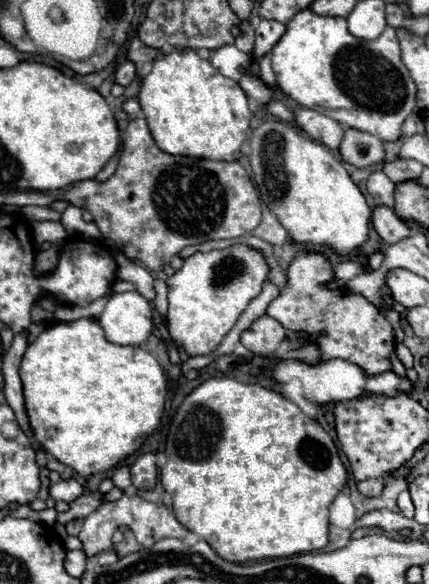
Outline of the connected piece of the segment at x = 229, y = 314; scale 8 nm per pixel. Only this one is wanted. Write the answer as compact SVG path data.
M238 245L222 251L210 251L210 253L196 253L188 259L184 259L182 269L178 269L172 277L168 277L168 333L174 339L176 345L182 345L188 355L206 355L218 347L222 337L234 327L240 313L246 309L246 305L260 293L264 281L268 279L268 265L264 261L264 255L252 247Z

